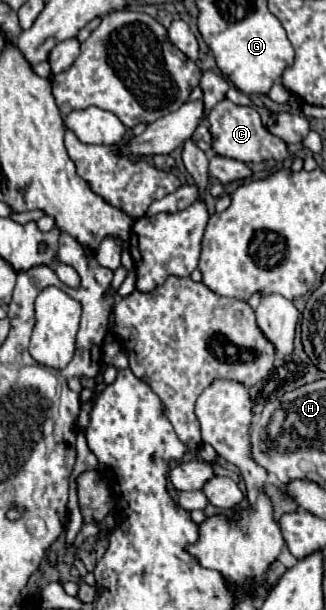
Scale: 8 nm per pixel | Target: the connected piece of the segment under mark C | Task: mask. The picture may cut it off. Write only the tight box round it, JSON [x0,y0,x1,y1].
[207,99,291,163]

